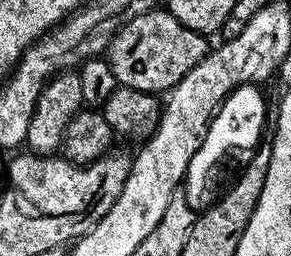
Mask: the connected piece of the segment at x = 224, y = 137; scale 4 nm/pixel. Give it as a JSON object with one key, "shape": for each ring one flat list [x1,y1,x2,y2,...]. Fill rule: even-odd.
{"shape":[[255,83,240,85,229,93,208,124,203,141,190,160,187,174,182,181,182,191,194,212,203,211,206,206,204,188,210,172,217,166,218,162,230,150,246,150,245,152,248,152,255,149,261,141,260,134,266,120,266,104,259,90,260,88]]}

